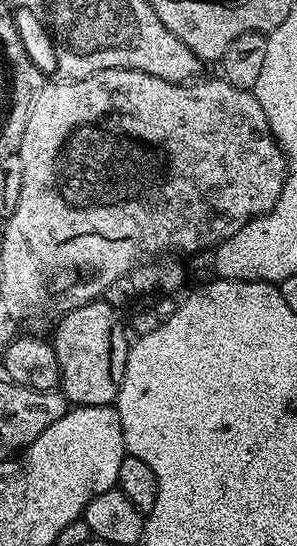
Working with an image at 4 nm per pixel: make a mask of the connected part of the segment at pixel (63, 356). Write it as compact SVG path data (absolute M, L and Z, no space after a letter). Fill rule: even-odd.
M89 299L71 310L51 336L61 372L59 389L65 394L66 402L74 406L113 405L123 383L131 341L125 338L120 315L101 300L105 299Z

